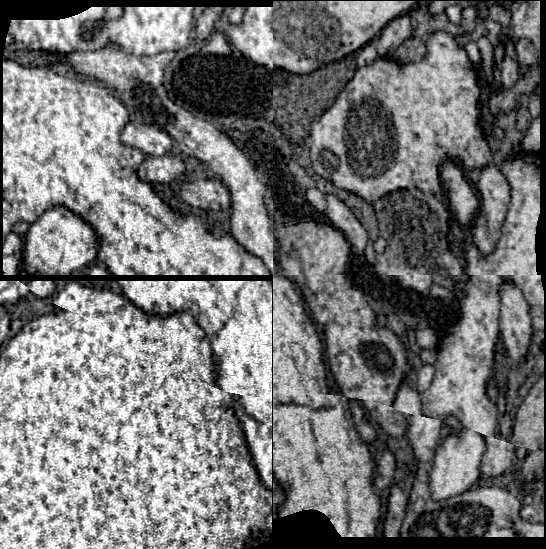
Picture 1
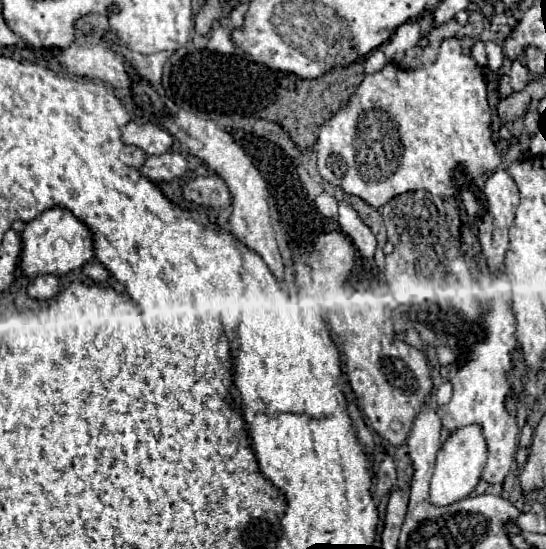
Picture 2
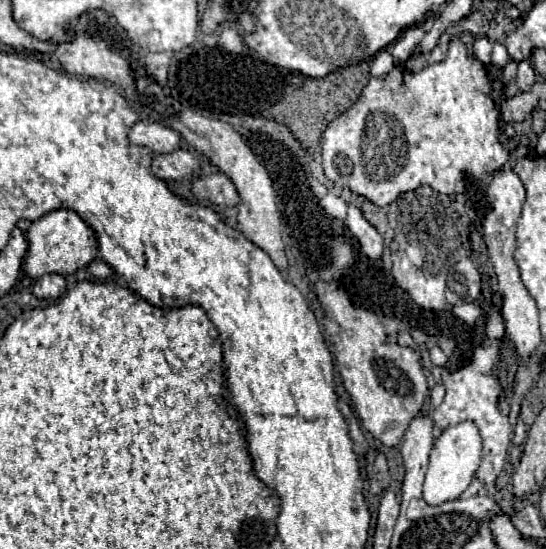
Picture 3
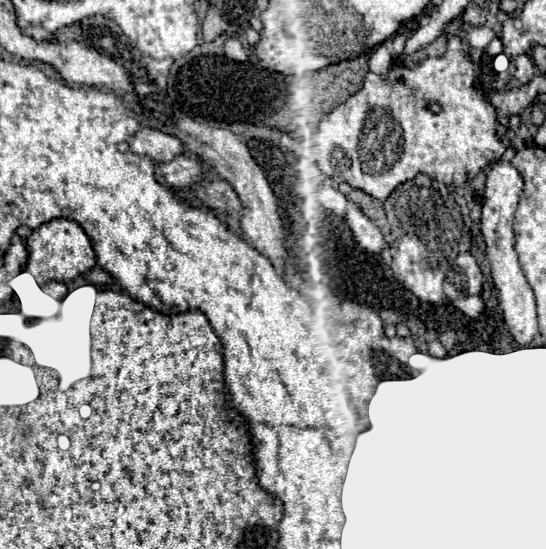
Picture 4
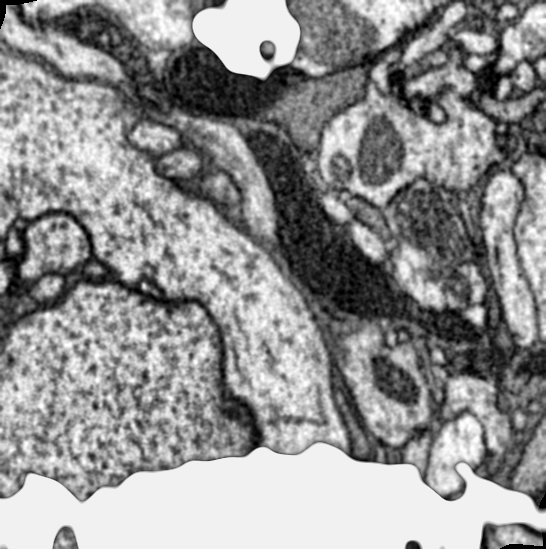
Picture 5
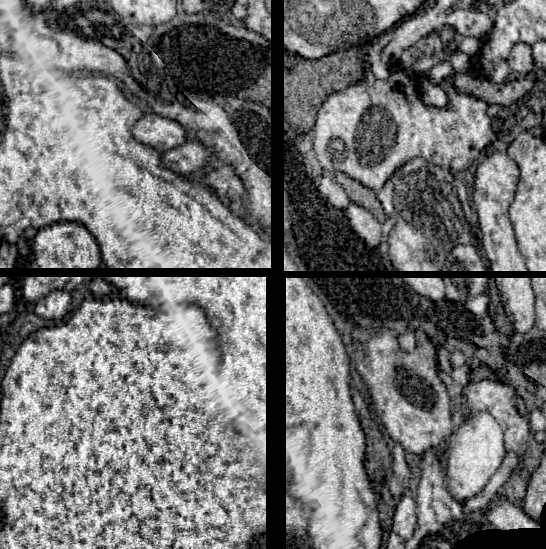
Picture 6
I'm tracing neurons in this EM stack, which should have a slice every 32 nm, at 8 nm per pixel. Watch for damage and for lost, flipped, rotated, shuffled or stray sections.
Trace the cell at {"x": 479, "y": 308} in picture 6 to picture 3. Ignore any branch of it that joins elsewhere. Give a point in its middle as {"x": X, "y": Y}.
{"x": 471, "y": 314}

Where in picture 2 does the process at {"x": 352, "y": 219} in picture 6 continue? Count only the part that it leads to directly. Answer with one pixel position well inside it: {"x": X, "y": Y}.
{"x": 364, "y": 240}

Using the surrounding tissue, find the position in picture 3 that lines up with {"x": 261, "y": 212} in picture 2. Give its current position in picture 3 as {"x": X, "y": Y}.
{"x": 268, "y": 211}

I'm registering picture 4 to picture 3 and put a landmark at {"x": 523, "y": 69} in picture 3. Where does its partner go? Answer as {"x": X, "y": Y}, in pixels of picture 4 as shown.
{"x": 522, "y": 61}

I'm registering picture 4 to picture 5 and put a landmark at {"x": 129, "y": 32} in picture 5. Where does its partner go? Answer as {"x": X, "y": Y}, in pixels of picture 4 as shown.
{"x": 130, "y": 40}

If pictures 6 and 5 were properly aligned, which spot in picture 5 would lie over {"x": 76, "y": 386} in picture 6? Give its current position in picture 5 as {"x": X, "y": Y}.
{"x": 69, "y": 369}

